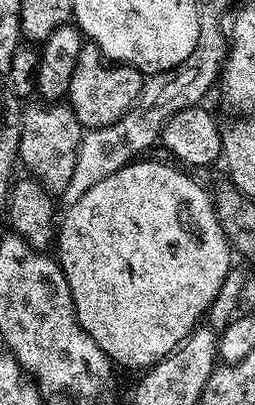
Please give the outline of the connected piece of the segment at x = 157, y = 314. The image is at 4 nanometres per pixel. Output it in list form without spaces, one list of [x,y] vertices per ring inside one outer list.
[[[133,161],[125,168],[105,176],[105,180],[93,184],[93,188],[89,188],[89,192],[85,192],[81,196],[81,200],[72,202],[66,207],[67,215],[64,218],[62,215],[57,226],[57,250],[59,246],[57,261],[63,270],[65,280],[69,284],[69,292],[73,296],[77,320],[81,324],[81,328],[85,328],[85,332],[97,344],[97,348],[101,348],[101,352],[105,352],[112,363],[119,365],[120,362],[123,366],[150,368],[169,352],[173,352],[173,348],[177,348],[177,344],[181,344],[181,340],[185,340],[185,336],[189,336],[191,331],[204,321],[205,315],[211,309],[211,302],[217,296],[225,276],[233,269],[233,262],[231,262],[233,247],[227,241],[219,218],[215,215],[215,204],[208,191],[206,194],[189,175],[182,174],[182,172],[187,172],[180,169],[178,165],[166,166],[163,162],[143,161]]]

